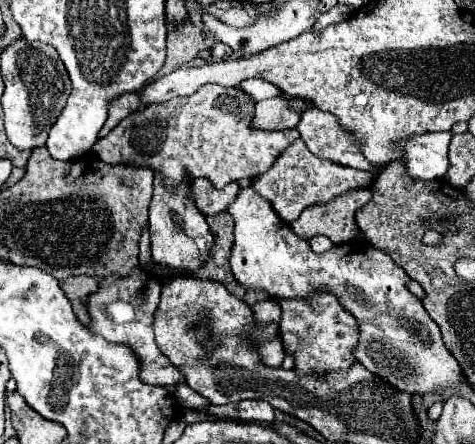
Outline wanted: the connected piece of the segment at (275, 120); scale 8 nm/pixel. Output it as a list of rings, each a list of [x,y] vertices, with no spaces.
[[[276,95],[264,101],[256,103],[256,115],[254,115],[254,127],[264,129],[292,129],[300,121],[300,111],[292,111],[290,107],[292,97],[288,95]]]

